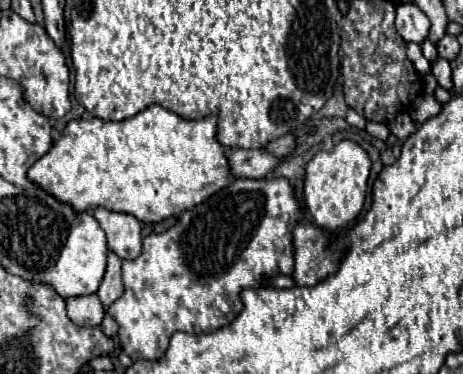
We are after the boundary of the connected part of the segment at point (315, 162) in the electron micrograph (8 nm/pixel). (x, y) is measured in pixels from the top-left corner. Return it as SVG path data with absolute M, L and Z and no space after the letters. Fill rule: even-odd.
M349 139L337 143L331 151L319 151L307 163L303 197L309 213L313 215L319 227L335 231L339 227L347 227L351 221L357 219L357 215L363 209L369 171L371 171L371 159L367 151Z

